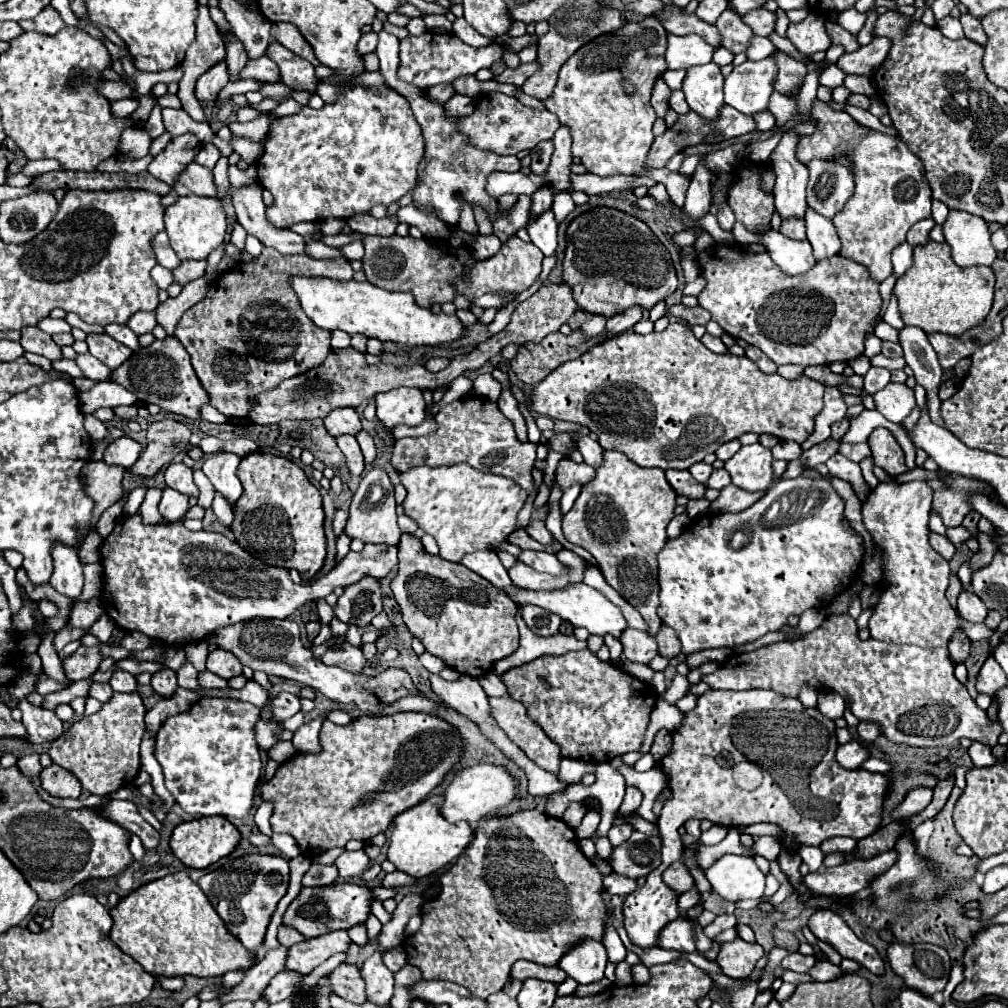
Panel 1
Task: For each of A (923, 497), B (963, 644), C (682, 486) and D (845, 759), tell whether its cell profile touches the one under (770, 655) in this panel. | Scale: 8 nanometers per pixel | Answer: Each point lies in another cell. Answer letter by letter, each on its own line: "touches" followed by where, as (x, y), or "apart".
A: touches (907, 644)
B: touches (950, 656)
C: apart
D: apart

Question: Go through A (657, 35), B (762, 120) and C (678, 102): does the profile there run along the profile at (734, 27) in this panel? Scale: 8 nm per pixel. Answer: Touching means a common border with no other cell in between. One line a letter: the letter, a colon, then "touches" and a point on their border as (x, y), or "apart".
A: apart
B: apart
C: apart

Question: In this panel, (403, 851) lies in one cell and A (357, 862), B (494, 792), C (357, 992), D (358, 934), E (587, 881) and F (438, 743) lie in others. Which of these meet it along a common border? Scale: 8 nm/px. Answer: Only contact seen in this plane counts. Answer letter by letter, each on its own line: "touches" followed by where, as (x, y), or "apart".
A: apart
B: touches (447, 819)
C: apart
D: apart
E: touches (464, 851)
F: touches (404, 811)

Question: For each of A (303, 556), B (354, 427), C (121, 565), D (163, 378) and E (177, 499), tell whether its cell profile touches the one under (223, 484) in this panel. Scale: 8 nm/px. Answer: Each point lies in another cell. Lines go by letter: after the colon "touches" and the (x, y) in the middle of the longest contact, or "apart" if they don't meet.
A: touches (239, 481)
B: apart
C: apart
D: apart
E: apart

